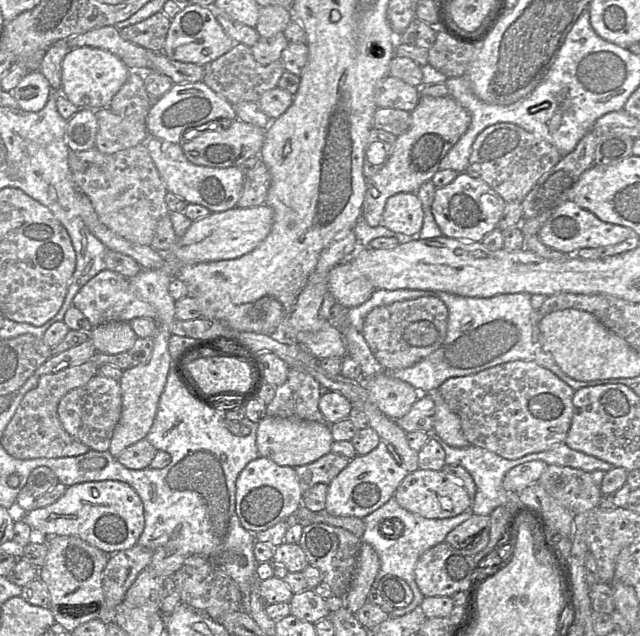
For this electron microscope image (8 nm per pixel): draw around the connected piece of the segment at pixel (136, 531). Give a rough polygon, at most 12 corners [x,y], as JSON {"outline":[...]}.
{"outline":[[117,480],[74,484],[21,516],[46,540],[113,554],[138,543],[143,503]]}

